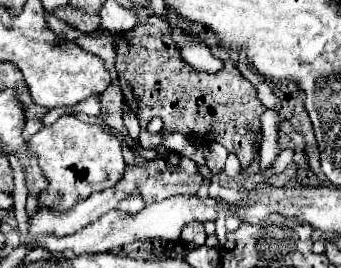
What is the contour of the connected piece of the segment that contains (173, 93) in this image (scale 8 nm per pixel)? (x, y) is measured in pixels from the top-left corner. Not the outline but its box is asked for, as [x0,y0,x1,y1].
[110,17,264,171]

